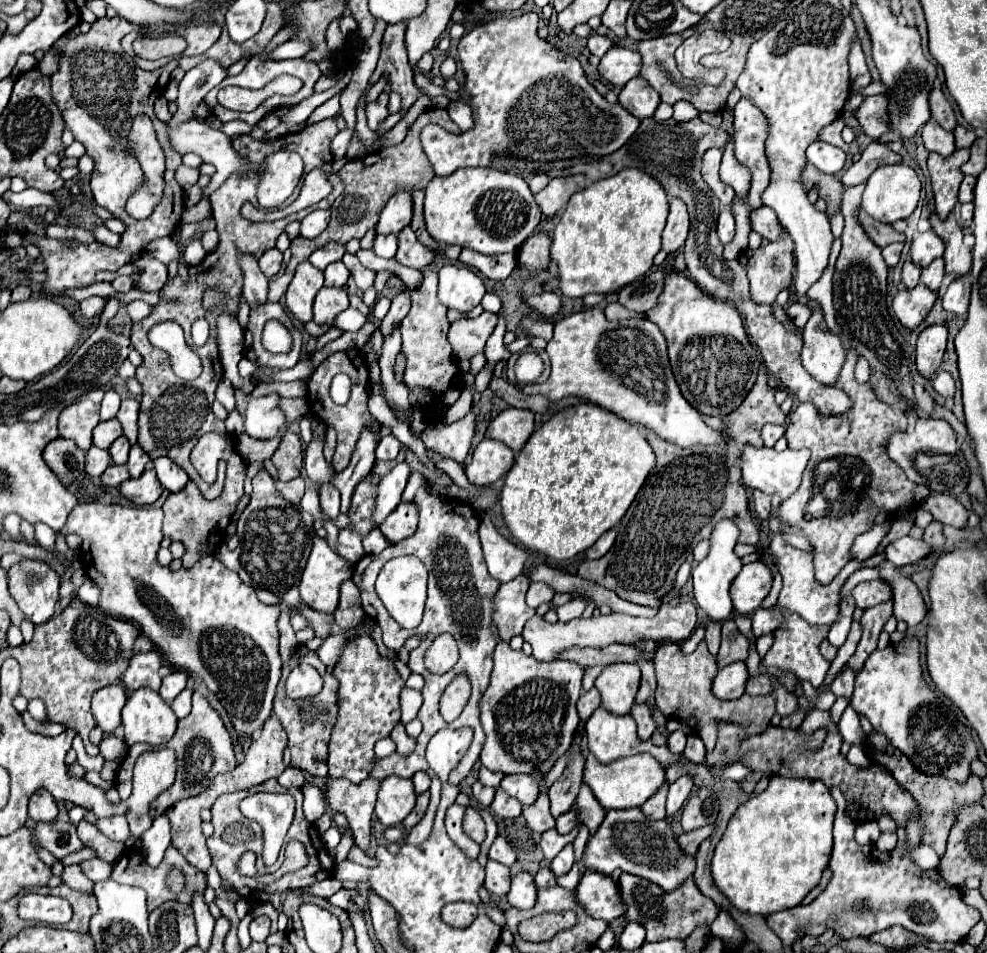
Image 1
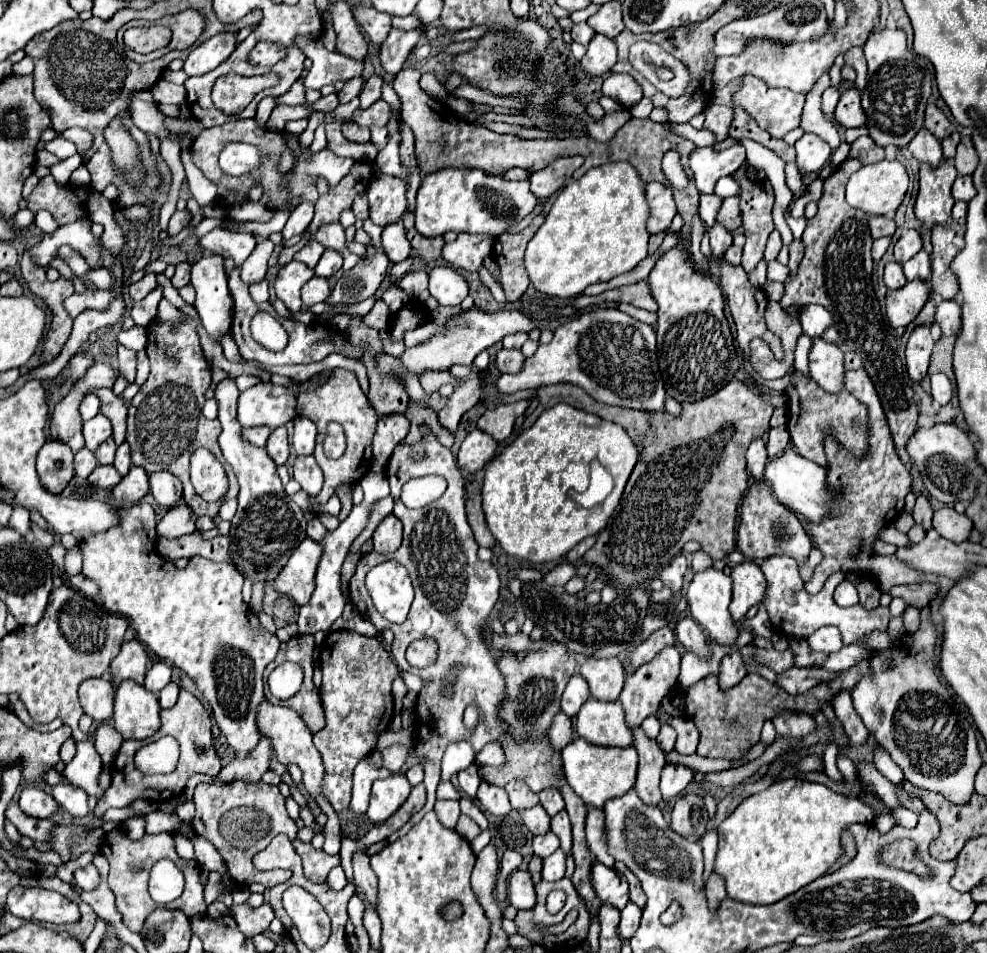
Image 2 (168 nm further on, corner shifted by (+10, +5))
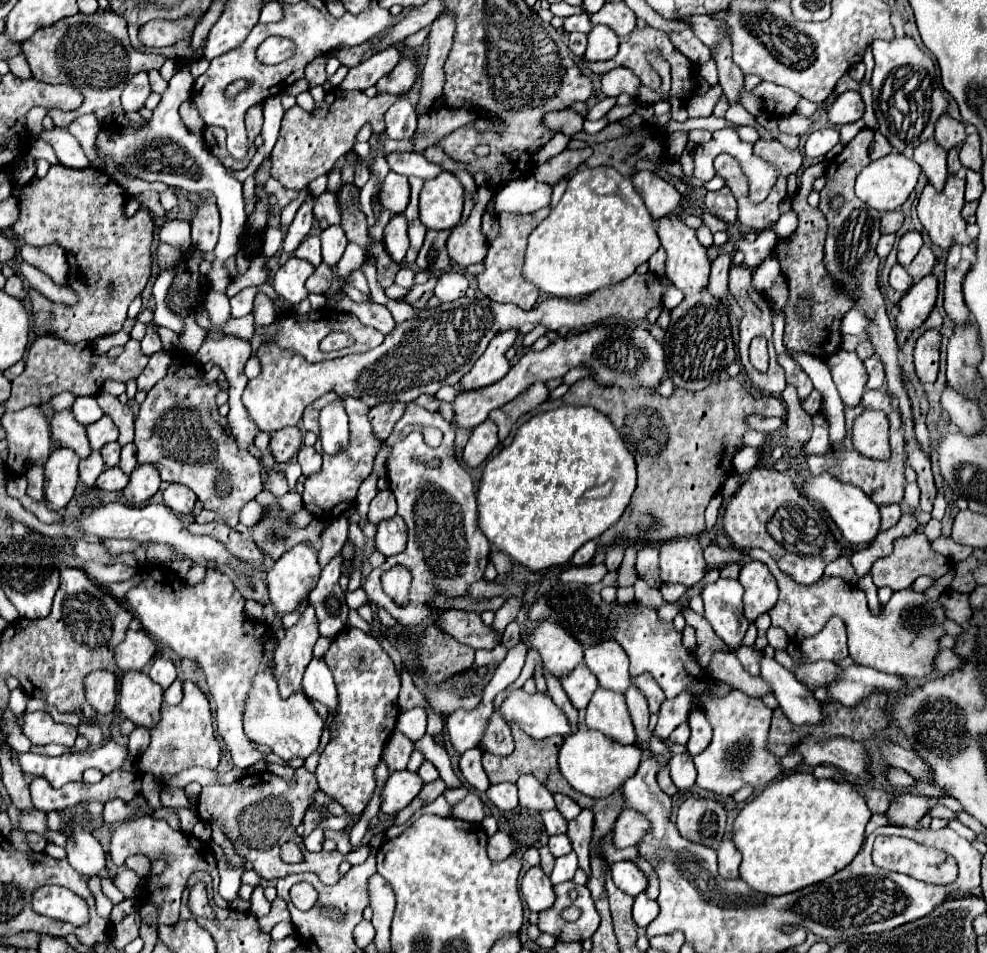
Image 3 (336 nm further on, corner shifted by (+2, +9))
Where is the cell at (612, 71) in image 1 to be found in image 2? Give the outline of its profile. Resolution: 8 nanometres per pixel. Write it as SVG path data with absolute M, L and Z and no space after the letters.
M596 33L588 43L588 51L582 57L582 69L590 75L604 75L616 63L616 45L606 35Z

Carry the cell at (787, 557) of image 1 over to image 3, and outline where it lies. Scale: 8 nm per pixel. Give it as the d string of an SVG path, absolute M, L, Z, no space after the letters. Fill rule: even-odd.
M750 549L748 555L768 565L772 575L778 581L780 597L776 605L768 611L774 627L782 627L788 637L800 643L806 637L822 631L830 617L840 617L848 631L848 647L850 657L858 665L874 667L886 673L904 675L904 677L926 677L930 673L930 661L938 653L938 639L944 635L944 609L938 601L928 603L922 593L914 593L912 589L894 591L892 599L882 607L880 615L872 615L866 603L866 595L862 589L846 583L840 577L820 579L814 585L800 585L790 575L782 573L776 561L762 549ZM938 621L938 625L936 625ZM916 641L916 647L912 643Z

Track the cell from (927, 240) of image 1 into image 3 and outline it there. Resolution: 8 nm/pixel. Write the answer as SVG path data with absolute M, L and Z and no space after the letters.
M908 231L898 243L898 263L908 267L910 261L918 255L922 245L924 245L922 243L922 235L918 231Z

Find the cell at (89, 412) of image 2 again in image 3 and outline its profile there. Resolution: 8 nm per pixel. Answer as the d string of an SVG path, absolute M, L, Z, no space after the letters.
M78 397L78 399L74 401L74 405L72 405L72 411L74 411L76 419L78 419L82 425L90 425L90 423L98 421L98 419L104 415L94 397Z

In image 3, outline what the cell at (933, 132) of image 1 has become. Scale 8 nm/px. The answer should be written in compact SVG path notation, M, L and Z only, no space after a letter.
M928 139L928 141L920 143L914 149L914 161L920 163L920 167L926 173L928 181L936 189L944 187L946 177L948 177L948 171L946 171L946 151L934 139Z

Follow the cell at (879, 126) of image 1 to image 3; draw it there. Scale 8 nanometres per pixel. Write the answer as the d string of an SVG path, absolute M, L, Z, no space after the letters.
M846 91L842 93L834 105L828 109L828 119L834 125L846 125L862 119L864 115L864 101L858 91Z

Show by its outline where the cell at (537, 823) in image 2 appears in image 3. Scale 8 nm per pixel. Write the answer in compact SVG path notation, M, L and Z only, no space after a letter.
M552 809L552 811L542 811L542 821L546 825L546 831L548 835L558 835L558 833L566 833L566 825L568 821L560 815L560 811Z

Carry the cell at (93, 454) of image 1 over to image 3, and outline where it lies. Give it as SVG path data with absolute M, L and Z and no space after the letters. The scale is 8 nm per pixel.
M92 451L86 459L80 461L80 481L84 485L92 487L102 471L104 471L104 461L102 461L100 451Z

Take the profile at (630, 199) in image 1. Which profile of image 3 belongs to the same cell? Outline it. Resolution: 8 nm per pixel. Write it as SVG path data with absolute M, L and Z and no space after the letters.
M606 165L594 169L580 167L568 179L568 187L560 203L532 231L526 249L524 277L554 297L586 297L600 287L614 285L616 281L630 277L640 263L646 263L656 253L658 247L660 239L656 235L656 223L634 189L632 177L624 177L614 167Z

